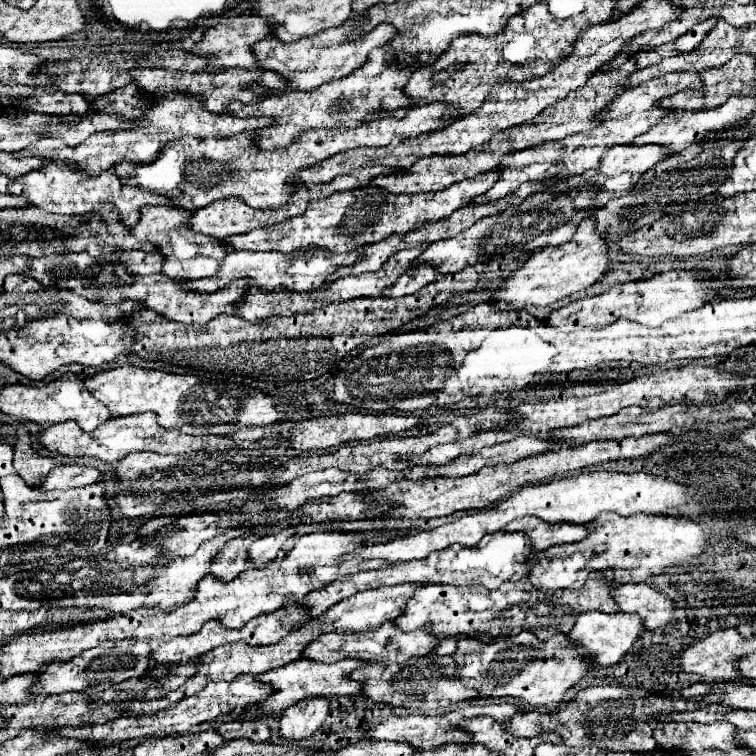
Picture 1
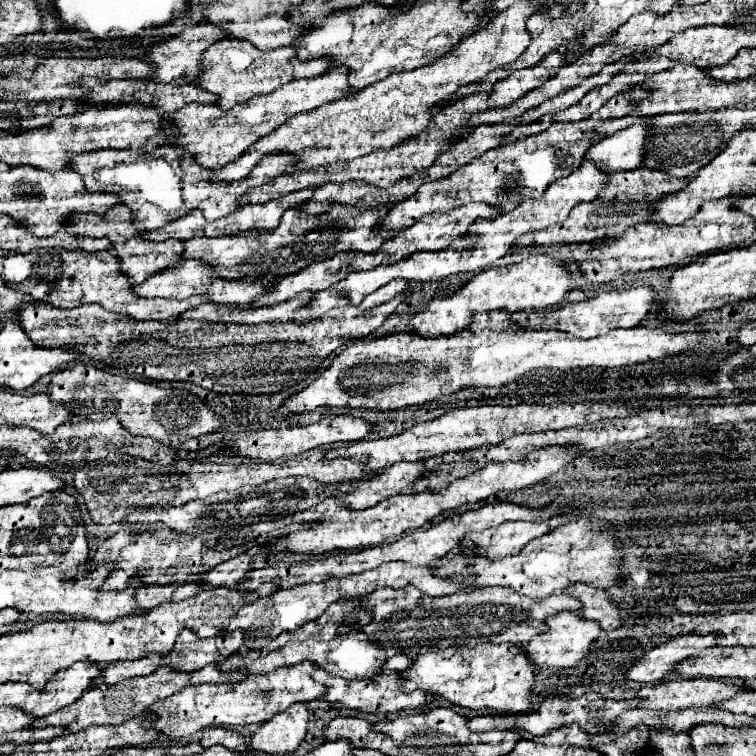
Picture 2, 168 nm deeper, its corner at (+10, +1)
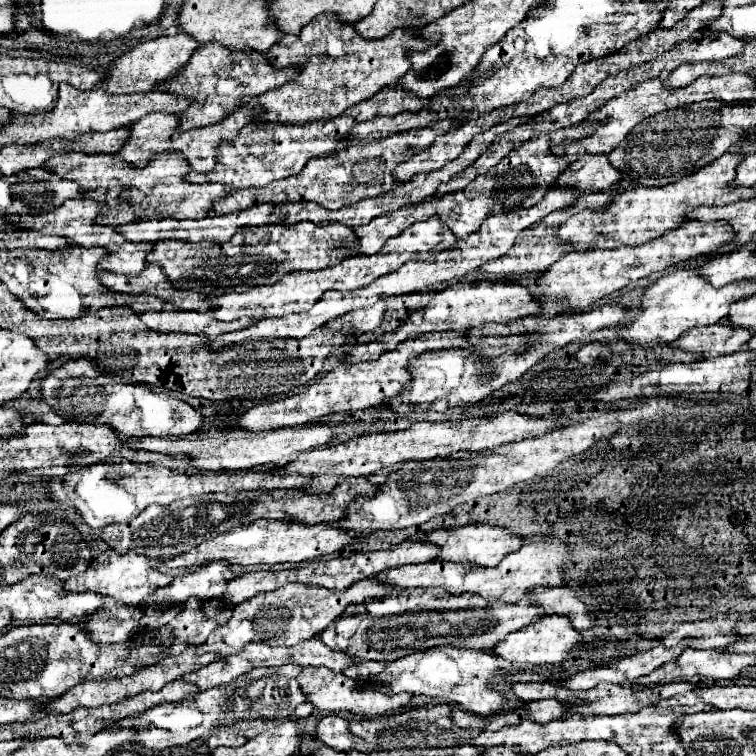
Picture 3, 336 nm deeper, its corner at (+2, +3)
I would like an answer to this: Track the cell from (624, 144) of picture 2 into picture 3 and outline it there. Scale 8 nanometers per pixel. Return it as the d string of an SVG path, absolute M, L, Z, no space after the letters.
M584 153L580 161L570 163L570 167L560 175L556 181L558 185L576 187L580 191L606 191L614 185L618 185L622 179L622 173L614 169L614 165L608 161L608 155L604 153Z

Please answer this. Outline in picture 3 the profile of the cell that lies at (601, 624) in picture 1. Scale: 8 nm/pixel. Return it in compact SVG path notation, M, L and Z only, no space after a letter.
M544 615L536 623L526 625L516 633L508 633L504 641L500 641L492 651L510 663L530 663L530 665L556 665L562 663L568 653L582 641L582 633L572 627L570 619L564 615Z

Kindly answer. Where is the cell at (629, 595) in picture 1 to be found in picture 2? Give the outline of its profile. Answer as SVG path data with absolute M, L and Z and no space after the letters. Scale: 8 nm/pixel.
M574 583L574 585L566 587L564 593L568 593L570 597L574 597L578 601L582 601L582 607L578 609L578 615L582 619L598 621L604 631L612 631L620 625L618 607L610 599L604 597L604 589Z

